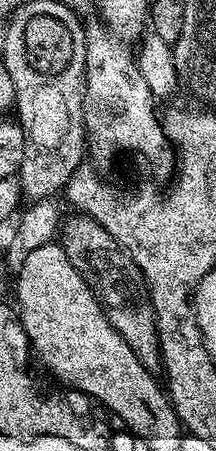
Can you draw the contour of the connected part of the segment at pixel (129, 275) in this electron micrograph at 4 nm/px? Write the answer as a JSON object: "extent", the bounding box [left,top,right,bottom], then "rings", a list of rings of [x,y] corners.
{"extent":[58,213,161,369],"rings":[[[72,213],[63,220],[58,232],[58,242],[63,247],[66,257],[78,273],[90,285],[96,294],[96,300],[102,305],[110,325],[122,333],[122,337],[130,349],[142,361],[142,365],[149,369],[161,366],[160,362],[160,334],[156,332],[156,314],[152,308],[152,301],[146,294],[146,284],[140,270],[124,248],[119,247],[110,233],[98,221],[88,215]]]}

